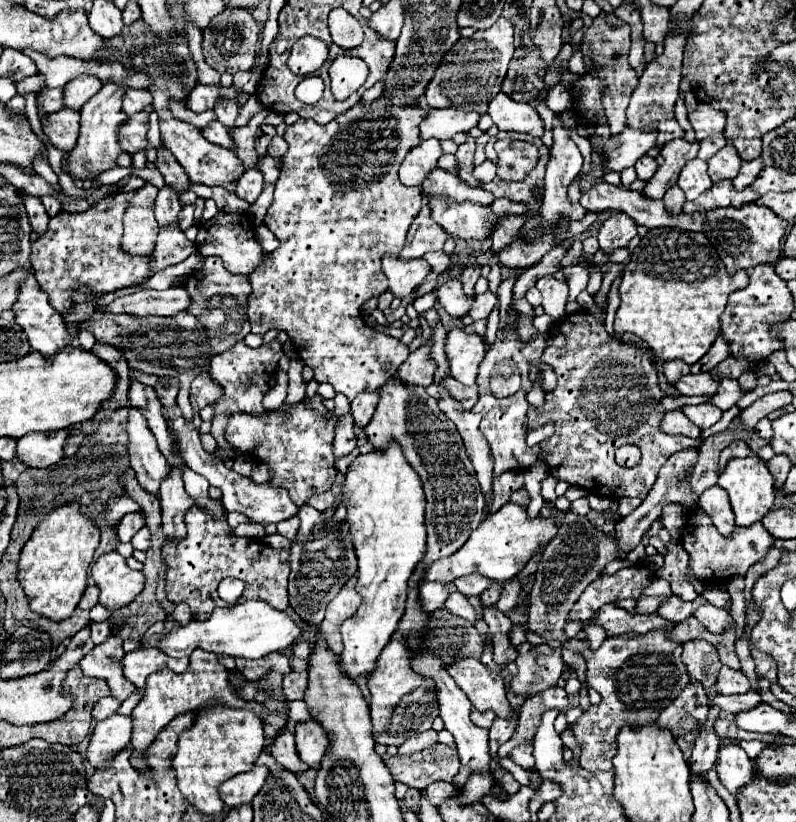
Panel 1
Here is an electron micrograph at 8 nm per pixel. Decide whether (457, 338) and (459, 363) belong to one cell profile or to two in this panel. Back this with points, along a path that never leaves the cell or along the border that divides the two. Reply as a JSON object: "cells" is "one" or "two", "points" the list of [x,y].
{"cells":"one","points":[[456,351]]}

